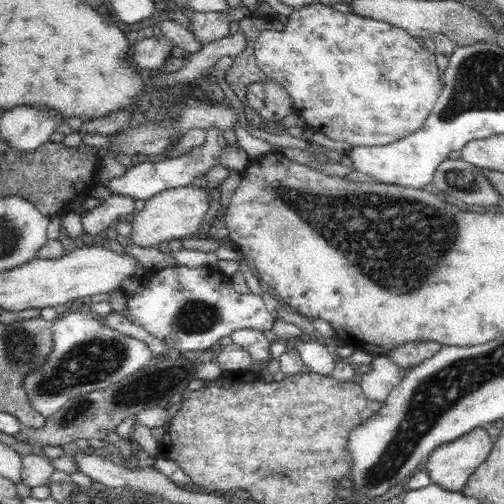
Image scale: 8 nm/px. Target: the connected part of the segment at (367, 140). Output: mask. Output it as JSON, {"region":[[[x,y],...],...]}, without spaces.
{"region":[[[316,2],[304,7],[294,8],[287,17],[287,24],[281,31],[262,32],[255,43],[255,58],[257,59],[257,66],[262,70],[262,73],[276,84],[280,84],[285,91],[288,91],[288,95],[293,100],[296,114],[300,114],[300,117],[304,118],[304,122],[314,132],[326,134],[332,140],[348,142],[348,144],[354,147],[377,147],[396,142],[416,132],[426,122],[430,112],[433,112],[439,94],[442,91],[442,84],[436,64],[436,56],[432,55],[423,45],[418,43],[408,32],[404,32],[401,28],[392,26],[385,21],[360,17],[353,13],[342,13],[328,5]]]}

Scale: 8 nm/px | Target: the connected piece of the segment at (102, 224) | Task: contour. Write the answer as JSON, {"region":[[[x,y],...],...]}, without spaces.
{"region":[[[116,196],[108,197],[98,207],[91,210],[83,210],[80,213],[82,225],[86,234],[94,236],[104,229],[110,228],[114,222],[129,219],[137,211],[134,209],[134,200],[130,196]]]}

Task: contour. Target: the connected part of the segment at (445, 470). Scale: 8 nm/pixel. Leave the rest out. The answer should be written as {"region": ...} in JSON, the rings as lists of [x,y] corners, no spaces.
{"region":[[[484,426],[475,428],[452,442],[441,444],[440,447],[434,449],[433,452],[429,454],[429,459],[425,466],[430,480],[432,480],[432,483],[444,488],[444,490],[461,492],[466,486],[466,482],[468,482],[470,476],[472,476],[478,466],[488,458],[492,447],[492,439],[486,432],[486,427]]]}

